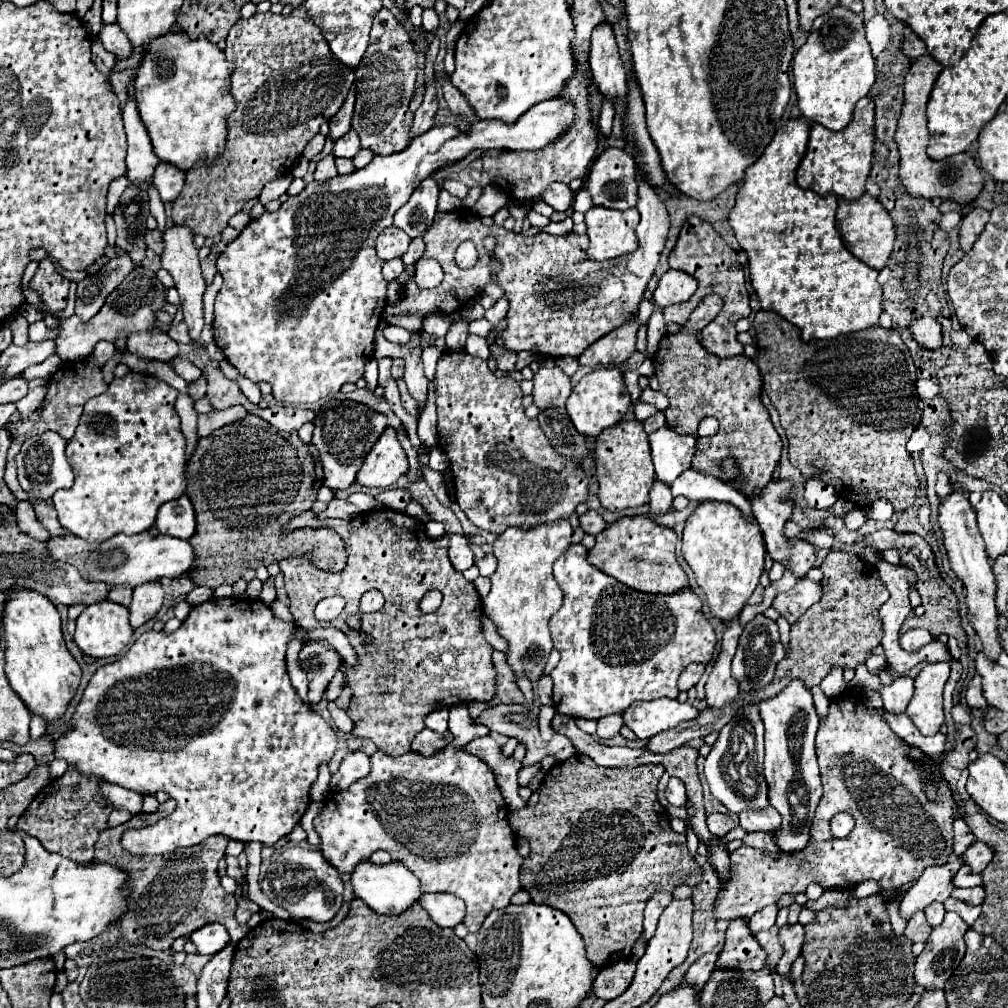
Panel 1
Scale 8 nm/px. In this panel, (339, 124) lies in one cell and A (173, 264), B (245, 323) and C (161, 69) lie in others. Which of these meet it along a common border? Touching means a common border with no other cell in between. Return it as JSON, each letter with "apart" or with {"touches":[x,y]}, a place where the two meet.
{"A":"apart","B":"apart","C":"apart"}

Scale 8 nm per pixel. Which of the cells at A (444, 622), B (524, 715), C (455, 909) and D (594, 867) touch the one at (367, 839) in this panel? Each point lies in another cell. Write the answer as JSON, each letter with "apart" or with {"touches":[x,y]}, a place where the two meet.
{"A":{"touches":[392,755]},"B":{"touches":[480,724]},"C":{"touches":[453,895]},"D":{"touches":[510,825]}}

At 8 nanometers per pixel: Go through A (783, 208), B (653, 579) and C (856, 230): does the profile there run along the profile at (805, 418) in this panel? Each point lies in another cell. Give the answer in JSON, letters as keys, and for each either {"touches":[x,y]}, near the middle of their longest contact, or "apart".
{"A":{"touches":[813,338]},"B":"apart","C":"apart"}

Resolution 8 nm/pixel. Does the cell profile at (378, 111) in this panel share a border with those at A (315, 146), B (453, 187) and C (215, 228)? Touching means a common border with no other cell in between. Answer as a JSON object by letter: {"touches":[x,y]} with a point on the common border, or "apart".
{"A":"apart","B":"apart","C":{"touches":[354,78]}}

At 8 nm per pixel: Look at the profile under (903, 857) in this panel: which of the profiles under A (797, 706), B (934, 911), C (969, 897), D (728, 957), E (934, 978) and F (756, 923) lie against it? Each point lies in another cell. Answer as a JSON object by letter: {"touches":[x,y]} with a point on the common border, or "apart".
{"A":{"touches":[818,768]},"B":"apart","C":"apart","D":{"touches":[738,918]},"E":"apart","F":{"touches":[761,909]}}

